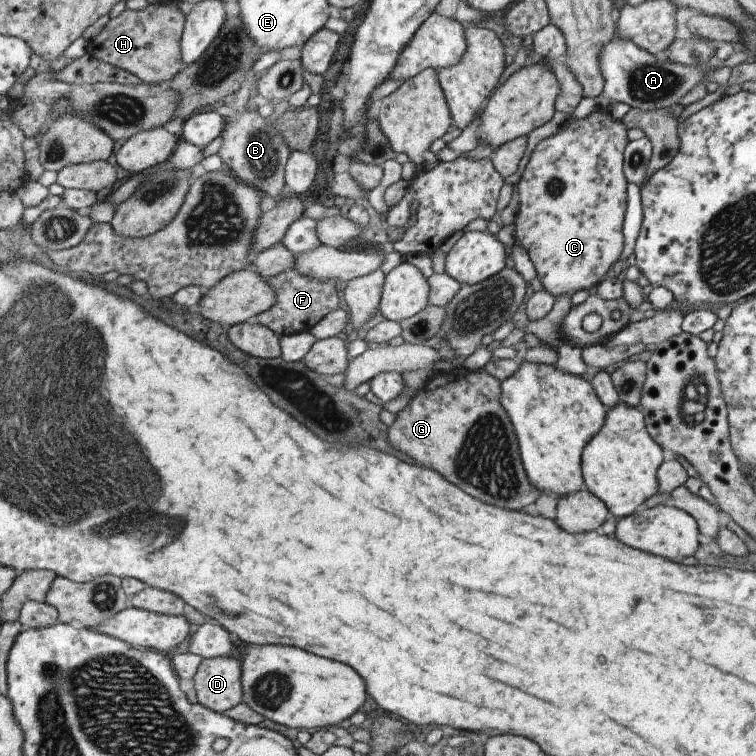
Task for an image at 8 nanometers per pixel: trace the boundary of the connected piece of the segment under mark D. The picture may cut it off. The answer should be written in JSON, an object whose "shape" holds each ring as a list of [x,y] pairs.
{"shape":[[[239,658],[203,659],[193,676],[197,703],[212,712],[225,713],[243,702]]]}

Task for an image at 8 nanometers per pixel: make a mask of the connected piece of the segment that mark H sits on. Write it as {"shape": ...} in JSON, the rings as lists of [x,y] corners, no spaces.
{"shape":[[[148,4],[143,10],[123,10],[117,18],[111,18],[104,25],[100,33],[88,42],[86,53],[98,61],[102,61],[116,68],[129,72],[141,83],[167,84],[167,80],[175,77],[181,66],[180,37],[186,22],[186,8],[163,6],[163,4]]]}

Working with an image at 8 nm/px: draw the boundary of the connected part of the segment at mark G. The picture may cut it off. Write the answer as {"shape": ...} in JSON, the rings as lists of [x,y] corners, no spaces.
{"shape":[[[453,368],[449,372],[435,372],[430,380],[414,394],[405,408],[395,414],[395,421],[387,428],[387,441],[395,450],[405,452],[411,460],[421,462],[427,468],[439,472],[451,484],[457,484],[469,496],[509,510],[521,510],[527,504],[535,502],[537,494],[527,481],[521,468],[517,440],[511,428],[507,412],[500,404],[499,380],[481,370],[467,371],[463,368]]]}

